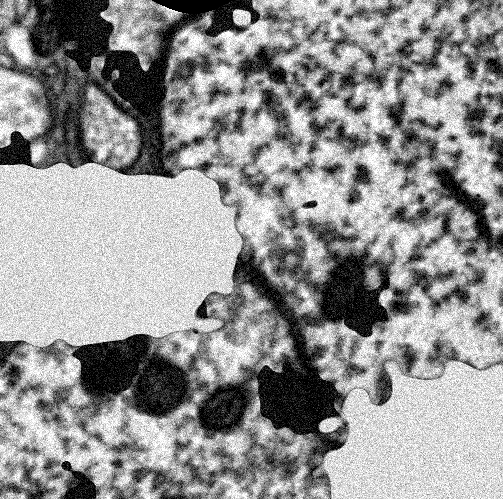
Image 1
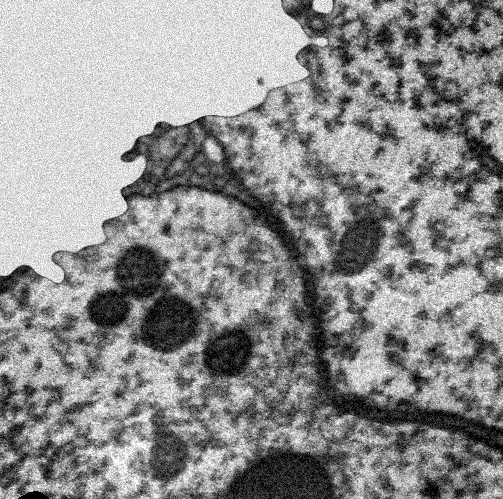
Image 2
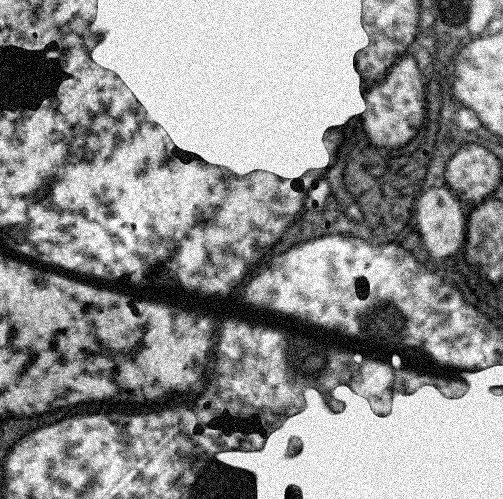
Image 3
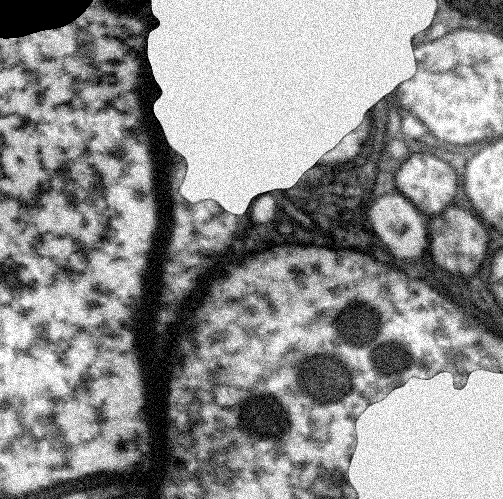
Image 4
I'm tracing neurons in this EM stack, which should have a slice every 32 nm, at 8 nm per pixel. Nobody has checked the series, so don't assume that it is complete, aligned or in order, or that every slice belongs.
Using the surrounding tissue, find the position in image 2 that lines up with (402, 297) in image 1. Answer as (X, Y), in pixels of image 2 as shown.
(418, 255)

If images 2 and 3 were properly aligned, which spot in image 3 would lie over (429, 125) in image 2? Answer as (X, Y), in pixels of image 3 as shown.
(103, 156)

